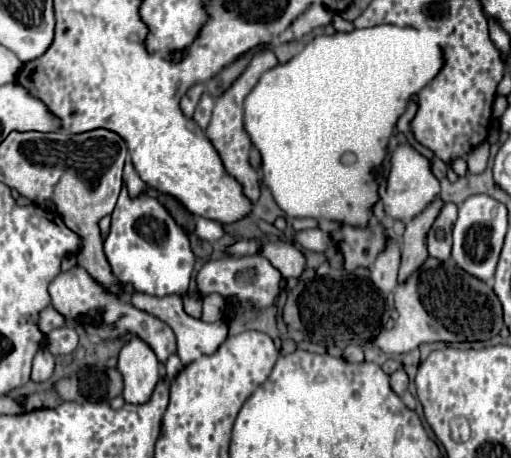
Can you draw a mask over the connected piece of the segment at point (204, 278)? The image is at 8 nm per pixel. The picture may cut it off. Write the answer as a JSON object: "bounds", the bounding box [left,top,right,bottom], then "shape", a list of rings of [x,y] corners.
{"bounds":[197,253,281,309],"shape":[[[261,253],[241,255],[241,257],[221,257],[215,261],[207,261],[203,269],[197,273],[197,285],[201,295],[219,293],[227,299],[251,301],[255,307],[261,307],[261,309],[273,305],[279,293],[279,279],[281,279],[279,269],[275,269],[269,263],[269,259],[265,259]]]}

